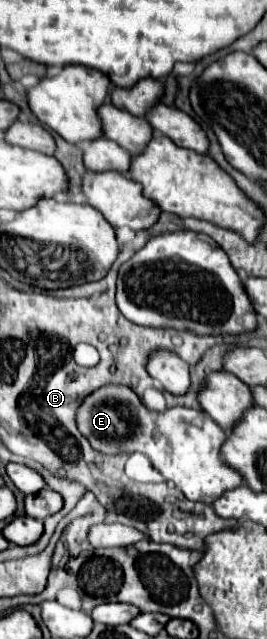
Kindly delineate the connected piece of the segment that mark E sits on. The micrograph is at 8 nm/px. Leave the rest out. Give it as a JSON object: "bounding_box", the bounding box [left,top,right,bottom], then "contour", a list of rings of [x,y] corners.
{"bounding_box":[77,385,245,505],"contour":[[[109,385],[83,401],[77,413],[77,425],[97,451],[143,451],[151,459],[153,467],[163,477],[173,481],[175,487],[179,487],[191,501],[211,505],[225,491],[237,489],[245,483],[243,475],[221,459],[221,445],[225,443],[227,435],[205,411],[173,407],[161,415],[155,415],[129,387]]]}

